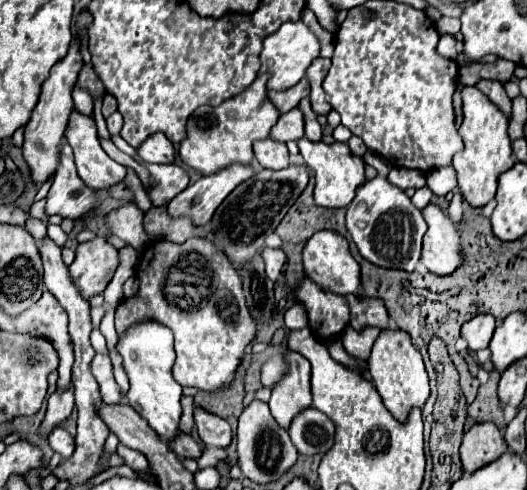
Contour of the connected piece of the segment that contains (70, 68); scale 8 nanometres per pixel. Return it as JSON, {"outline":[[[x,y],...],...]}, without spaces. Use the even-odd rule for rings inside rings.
{"outline":[[[74,38],[72,46],[66,54],[64,60],[60,60],[52,70],[48,80],[42,86],[42,94],[40,100],[32,112],[32,118],[24,130],[24,146],[22,146],[22,154],[24,160],[30,168],[30,176],[32,182],[42,186],[46,180],[50,180],[56,174],[58,168],[58,144],[64,136],[64,130],[68,126],[68,118],[72,112],[72,100],[70,100],[70,86],[74,86],[74,80],[78,78],[78,72],[82,68],[82,56],[80,56],[80,40]],[[74,44],[78,44],[78,52],[74,52]]]}

